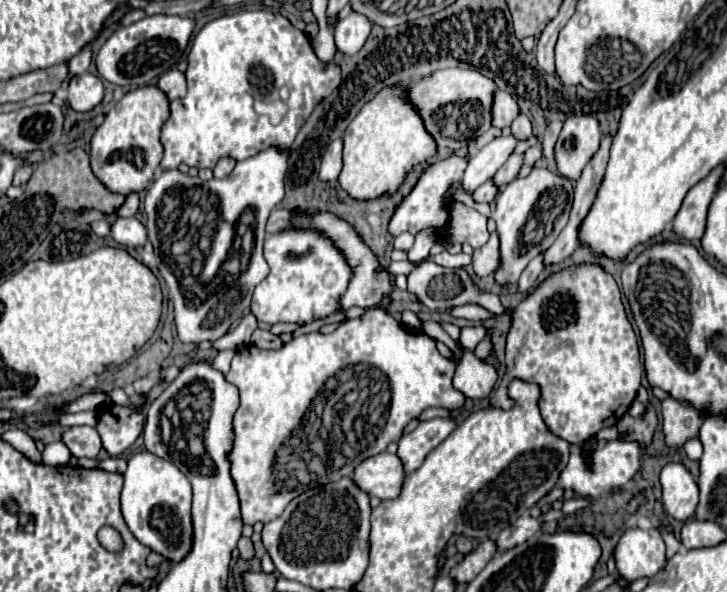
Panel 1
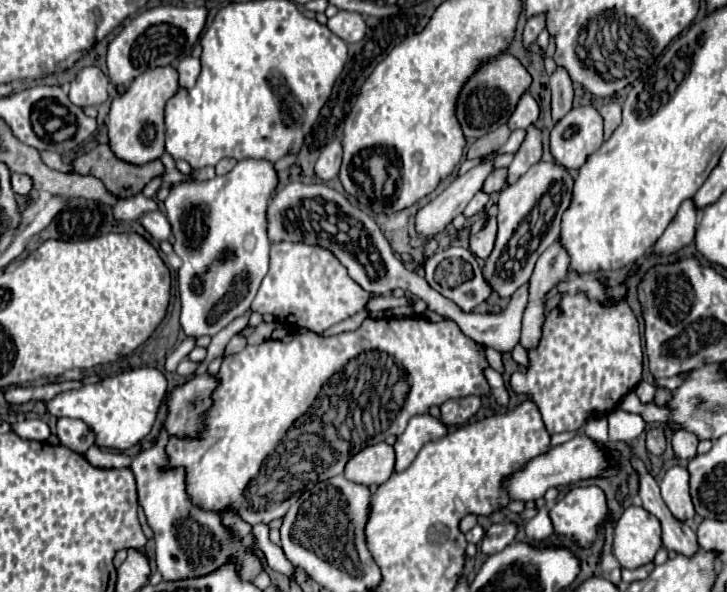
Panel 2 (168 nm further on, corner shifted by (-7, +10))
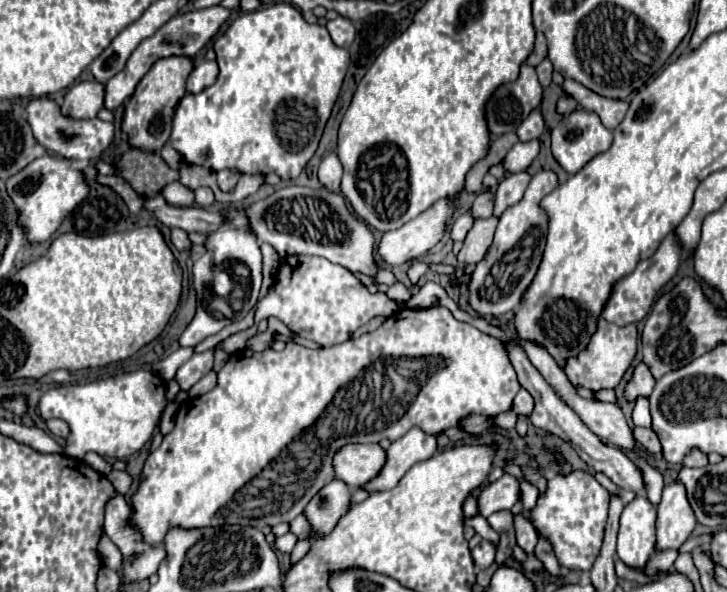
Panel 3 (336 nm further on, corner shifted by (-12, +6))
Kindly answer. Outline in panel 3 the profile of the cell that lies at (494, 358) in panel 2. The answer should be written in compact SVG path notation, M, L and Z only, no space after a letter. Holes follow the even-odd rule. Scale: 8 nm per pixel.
M520 388L520 390L518 390L518 394L516 394L516 398L514 398L512 410L514 410L516 414L528 416L528 414L532 412L532 406L534 406L534 400L532 400L532 396L530 396L530 394L528 394L524 388Z

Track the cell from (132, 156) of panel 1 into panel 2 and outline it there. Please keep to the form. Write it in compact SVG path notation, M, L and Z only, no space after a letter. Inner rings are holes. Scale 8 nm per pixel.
M159 66L155 70L139 74L125 92L113 98L107 128L111 150L115 152L117 158L137 166L161 158L161 154L165 152L163 110L167 100L177 92L177 88L179 88L177 70L173 66Z

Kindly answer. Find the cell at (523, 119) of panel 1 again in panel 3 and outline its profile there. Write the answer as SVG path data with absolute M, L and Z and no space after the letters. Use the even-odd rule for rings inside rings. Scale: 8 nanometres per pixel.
M522 170L522 172L506 174L506 178L500 180L500 184L496 188L494 216L500 216L506 208L510 208L512 204L516 204L524 196L524 190L526 190L530 178L532 178L530 172L528 170Z

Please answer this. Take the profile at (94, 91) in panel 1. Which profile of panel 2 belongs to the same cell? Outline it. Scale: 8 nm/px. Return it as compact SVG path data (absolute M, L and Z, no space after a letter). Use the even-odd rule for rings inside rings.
M91 66L77 72L75 80L71 82L69 98L71 102L75 102L75 106L81 108L99 106L107 100L107 90L109 90L107 76L99 68Z

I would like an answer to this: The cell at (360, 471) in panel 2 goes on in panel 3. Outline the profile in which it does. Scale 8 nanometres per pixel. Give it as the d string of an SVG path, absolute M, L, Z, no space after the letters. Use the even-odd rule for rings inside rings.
M352 444L336 454L336 478L344 480L352 490L374 480L386 464L386 450L380 444Z

